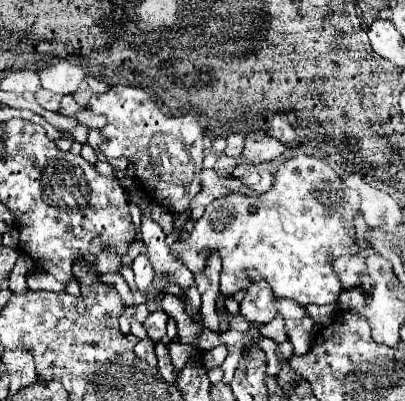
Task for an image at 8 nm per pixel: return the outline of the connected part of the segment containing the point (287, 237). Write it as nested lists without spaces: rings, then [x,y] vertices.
[[[298,154],[294,158],[288,158],[276,170],[272,188],[268,192],[258,196],[228,192],[210,202],[204,210],[204,216],[194,224],[188,240],[174,242],[172,250],[174,256],[178,256],[194,274],[204,272],[206,258],[210,254],[218,254],[222,258],[222,276],[220,276],[222,296],[232,296],[240,288],[252,286],[254,280],[250,278],[250,272],[256,272],[272,286],[278,298],[290,298],[300,304],[336,304],[342,284],[332,264],[336,258],[344,254],[356,254],[360,250],[356,238],[346,232],[346,226],[354,224],[358,208],[360,208],[358,192],[348,188],[338,172],[334,172],[328,164],[324,164],[316,156]]]

